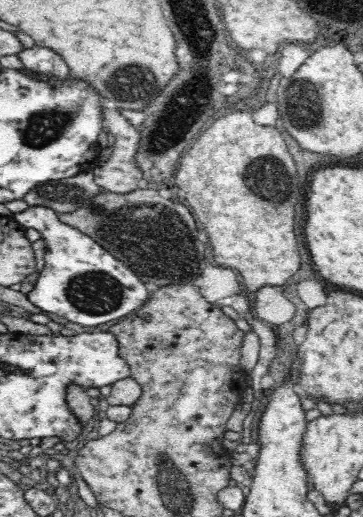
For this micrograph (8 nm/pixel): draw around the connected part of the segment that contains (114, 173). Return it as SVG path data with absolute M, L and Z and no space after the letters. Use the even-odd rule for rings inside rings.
M102 107L103 120L106 128L114 135L116 139L113 147L110 158L102 162L102 164L92 170L94 174L94 180L96 184L99 184L106 191L110 191L118 194L126 194L140 188L138 182L142 180L142 171L140 167L136 164L134 155L138 148L140 148L140 133L138 133L137 128L130 125L128 120L118 111L118 108L115 110L109 110L105 107Z

